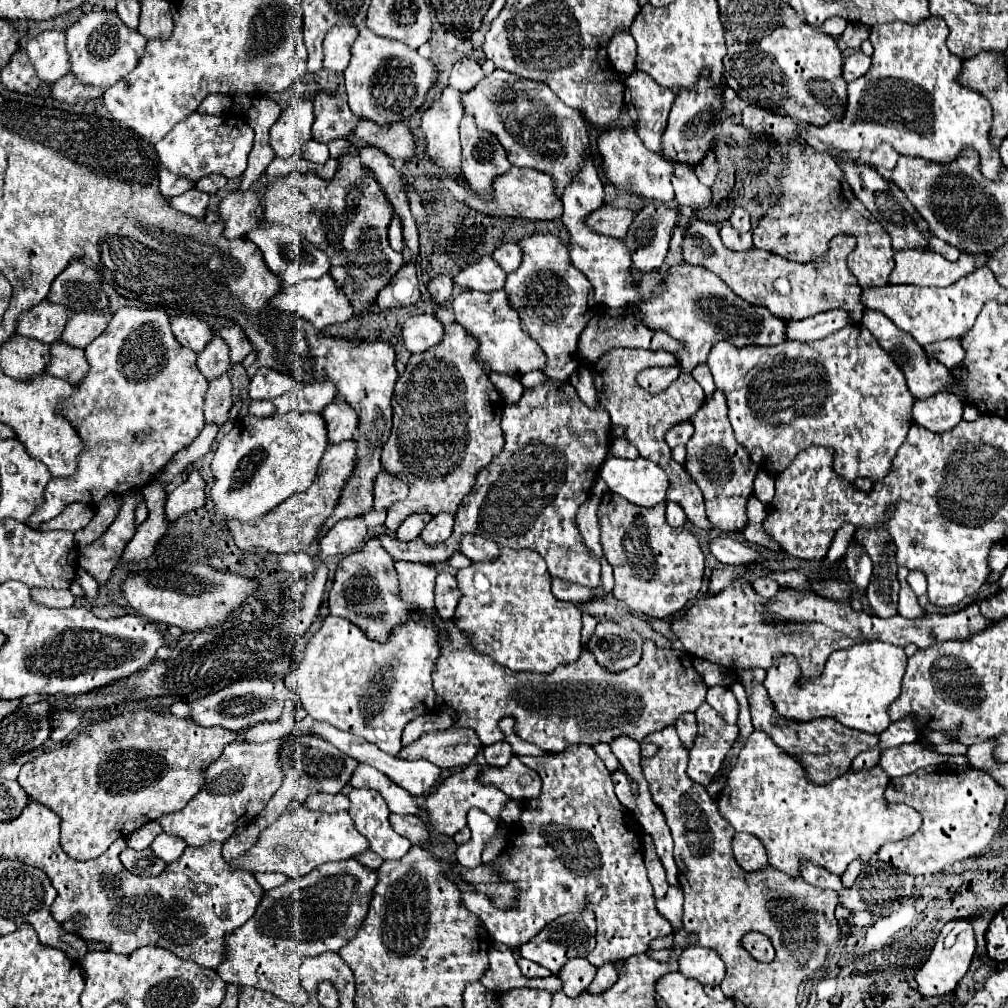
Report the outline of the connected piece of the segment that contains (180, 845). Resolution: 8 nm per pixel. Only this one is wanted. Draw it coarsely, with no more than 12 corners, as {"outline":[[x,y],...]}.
{"outline":[[158,834],[150,846],[166,864],[176,862],[186,848],[182,838]]}

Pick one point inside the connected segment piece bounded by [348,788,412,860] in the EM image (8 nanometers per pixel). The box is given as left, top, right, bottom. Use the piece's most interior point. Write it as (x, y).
(370, 814)

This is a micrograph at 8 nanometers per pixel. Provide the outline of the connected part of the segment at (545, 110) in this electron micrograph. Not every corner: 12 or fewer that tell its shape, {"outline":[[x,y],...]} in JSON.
{"outline":[[494,70],[464,112],[558,196],[590,156],[582,114]]}

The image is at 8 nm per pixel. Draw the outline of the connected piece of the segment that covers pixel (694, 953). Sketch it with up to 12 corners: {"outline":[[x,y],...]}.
{"outline":[[686,948],[682,976],[718,986],[724,962],[710,948]]}

